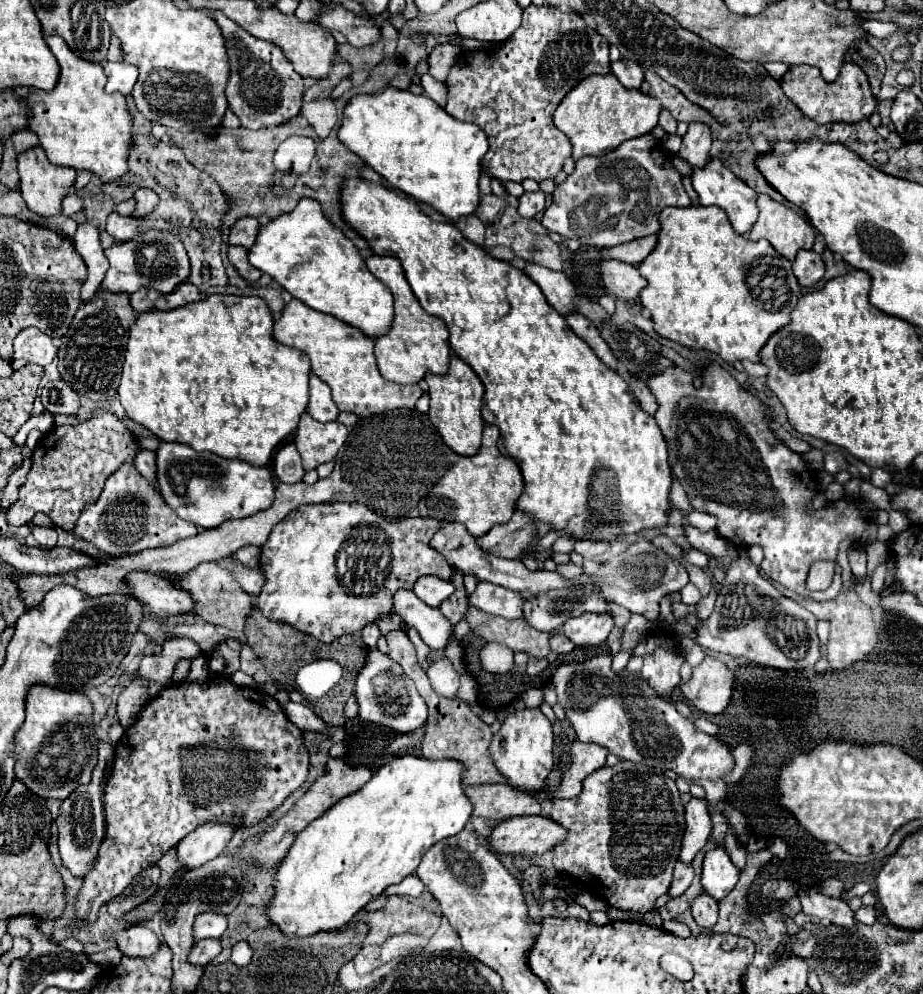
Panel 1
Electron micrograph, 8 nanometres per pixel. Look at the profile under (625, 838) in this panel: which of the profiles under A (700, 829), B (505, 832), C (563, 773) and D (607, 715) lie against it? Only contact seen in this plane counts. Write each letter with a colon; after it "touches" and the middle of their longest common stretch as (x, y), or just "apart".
A: touches (683, 832)
B: touches (564, 828)
C: touches (581, 786)
D: touches (644, 764)

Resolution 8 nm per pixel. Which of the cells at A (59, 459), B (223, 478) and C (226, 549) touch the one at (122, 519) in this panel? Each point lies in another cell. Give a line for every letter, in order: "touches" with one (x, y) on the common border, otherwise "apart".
A: touches (100, 494)
B: touches (174, 511)
C: touches (154, 548)

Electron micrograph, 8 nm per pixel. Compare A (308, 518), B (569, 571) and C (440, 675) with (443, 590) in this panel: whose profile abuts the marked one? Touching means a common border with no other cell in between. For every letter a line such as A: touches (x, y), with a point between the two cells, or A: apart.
A: touches (428, 575)
B: apart
C: apart

